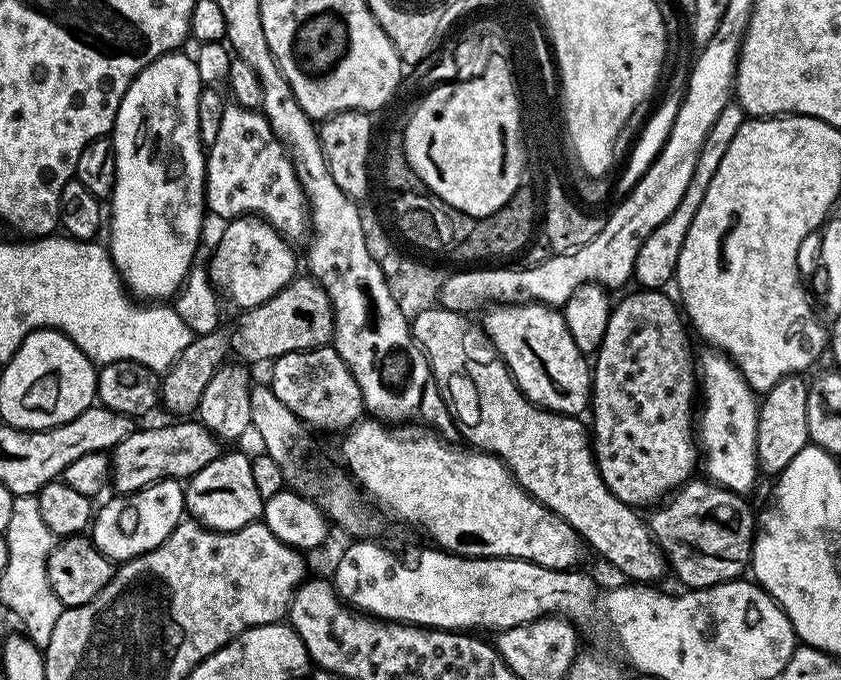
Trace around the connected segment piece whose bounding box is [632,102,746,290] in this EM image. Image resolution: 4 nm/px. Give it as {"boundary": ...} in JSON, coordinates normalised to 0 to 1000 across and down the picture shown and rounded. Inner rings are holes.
{"boundary":[[[868,150],[859,162],[854,179],[849,179],[835,215],[830,244],[825,244],[825,262],[820,262],[820,274],[816,274],[816,285],[811,285],[811,297],[806,297],[806,309],[801,309],[801,315],[797,315],[797,321],[792,321],[787,332],[778,337],[773,350],[763,356],[763,368],[759,368],[759,379],[754,385],[751,404],[755,416],[761,416],[757,419],[762,425],[785,426],[794,421],[790,418],[800,416],[806,391],[806,374],[811,374],[811,362],[816,362],[816,343],[820,340],[820,326],[825,326],[825,315],[830,315],[830,303],[835,303],[835,291],[839,291],[839,274],[844,274],[854,243],[859,238],[859,226],[863,226],[863,215],[868,215],[875,190],[886,171],[887,166],[879,151]]]}

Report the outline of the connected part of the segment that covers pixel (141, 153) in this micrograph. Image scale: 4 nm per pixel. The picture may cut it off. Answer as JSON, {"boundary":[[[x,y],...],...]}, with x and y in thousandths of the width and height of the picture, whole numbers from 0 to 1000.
{"boundary":[[[210,74],[190,82],[169,101],[159,121],[155,121],[131,196],[138,234],[138,266],[131,290],[133,349],[126,353],[126,363],[147,422],[158,437],[171,444],[203,443],[218,422],[232,379],[232,368],[240,359],[238,340],[243,335],[245,319],[245,213],[238,207],[235,185],[235,138],[240,125],[232,87],[216,78]]]}

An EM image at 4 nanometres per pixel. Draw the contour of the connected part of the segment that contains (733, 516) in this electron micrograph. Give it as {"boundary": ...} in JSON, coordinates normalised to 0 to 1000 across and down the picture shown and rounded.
{"boundary":[[[831,704],[800,722],[790,735],[791,741],[768,765],[771,781],[780,804],[790,813],[797,841],[818,868],[881,851],[894,828],[894,797],[901,775],[900,754],[894,754],[881,725]]]}

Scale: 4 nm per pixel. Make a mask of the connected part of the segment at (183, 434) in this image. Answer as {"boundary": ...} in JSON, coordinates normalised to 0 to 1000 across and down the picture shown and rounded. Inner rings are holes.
{"boundary":[[[224,615],[196,629],[163,628],[131,665],[131,712],[143,726],[159,725],[190,706],[222,707],[264,669],[263,649],[244,624]],[[263,657],[263,659],[262,659]]]}

